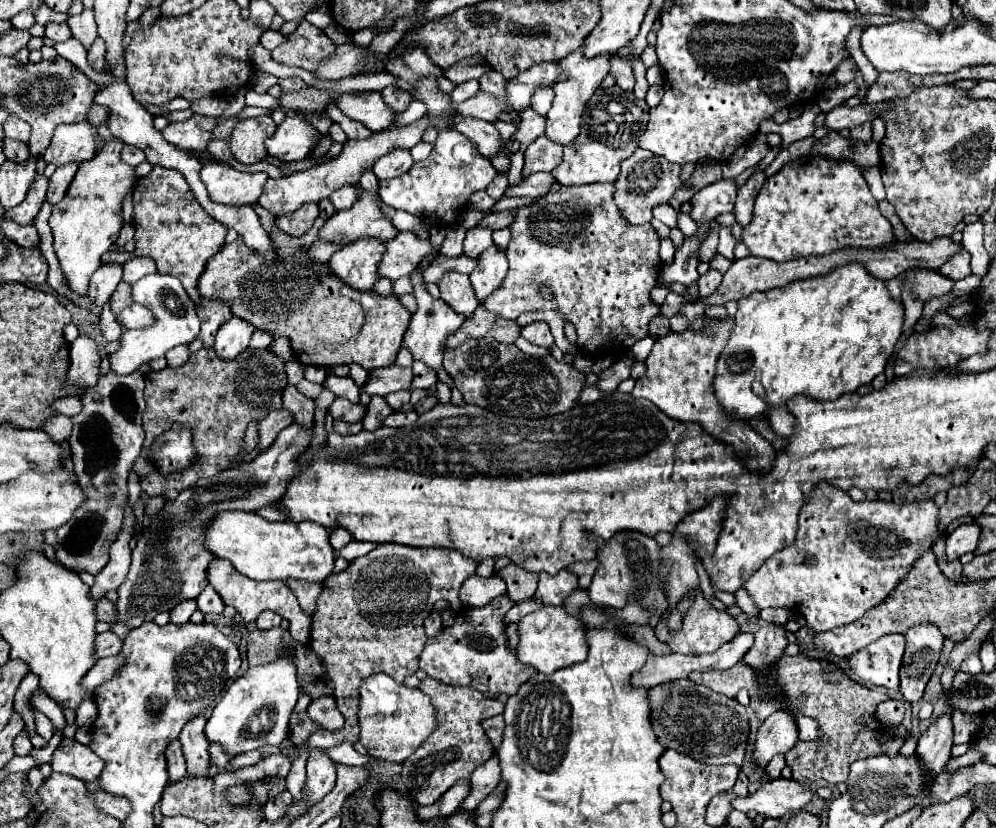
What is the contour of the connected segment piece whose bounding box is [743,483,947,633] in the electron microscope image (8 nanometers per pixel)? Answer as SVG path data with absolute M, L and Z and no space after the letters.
M821 483L801 509L795 543L781 549L777 555L771 555L761 569L743 583L743 589L751 595L759 611L767 607L787 607L801 613L807 619L807 625L817 633L829 631L861 619L869 609L883 603L905 579L913 563L939 539L945 539L945 535L947 531L939 527L939 507L933 501L911 505L885 501L855 503L847 493L829 487L829 483Z

